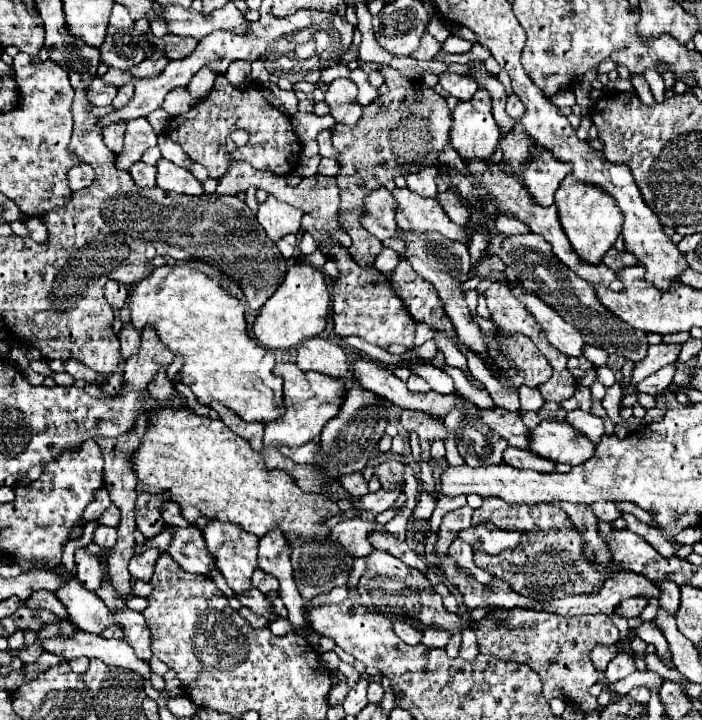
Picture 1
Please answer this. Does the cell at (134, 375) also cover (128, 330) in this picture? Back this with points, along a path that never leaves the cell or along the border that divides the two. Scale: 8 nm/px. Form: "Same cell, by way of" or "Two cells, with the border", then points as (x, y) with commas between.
Two cells, with the border (122, 363), (127, 362), (131, 357), (138, 355), (138, 350), (140, 350), (142, 341), (142, 332)

